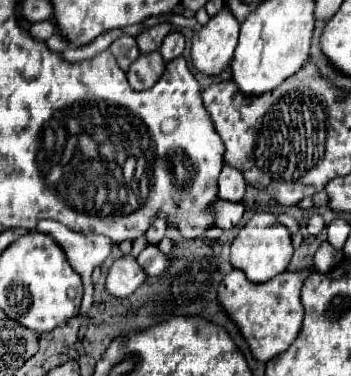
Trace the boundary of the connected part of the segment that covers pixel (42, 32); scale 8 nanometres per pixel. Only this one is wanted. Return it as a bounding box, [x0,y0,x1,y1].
[30,20,58,40]

